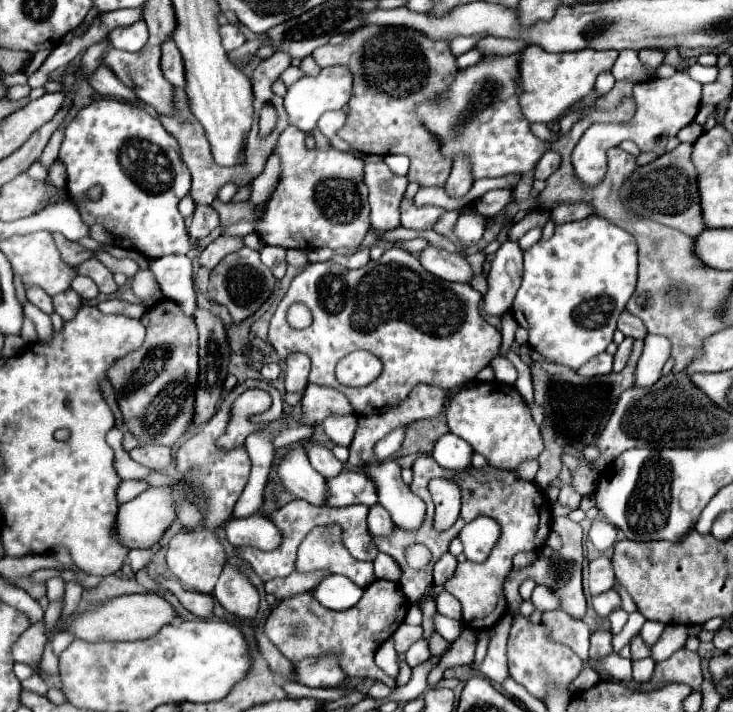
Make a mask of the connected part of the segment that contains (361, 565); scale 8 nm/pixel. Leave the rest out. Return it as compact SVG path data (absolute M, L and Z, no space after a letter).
M336 525L314 529L300 545L296 571L300 573L326 573L326 575L344 575L360 587L368 587L376 577L372 563L354 559L340 545L340 529Z

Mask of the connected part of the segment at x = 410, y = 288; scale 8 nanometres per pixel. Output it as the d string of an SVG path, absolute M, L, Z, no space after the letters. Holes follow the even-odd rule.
M392 247L392 249L384 251L382 259L370 261L370 265L354 269L354 271L344 269L344 267L336 265L334 261L306 265L294 277L288 293L280 301L276 313L270 321L268 339L272 343L272 349L280 357L280 361L286 361L288 353L310 355L312 371L308 375L308 383L338 389L340 393L344 393L348 397L356 415L368 417L374 413L374 409L400 405L400 401L404 401L404 397L408 397L412 387L422 381L432 383L436 387L456 389L456 387L476 379L476 373L482 367L486 367L492 361L492 357L498 355L498 347L500 347L500 331L494 329L492 325L488 325L478 311L480 299L482 299L480 293L474 291L470 285L440 281L438 277L432 277L432 273L428 273L420 265L418 257L414 257L412 253L408 253L400 247ZM294 303L304 303L310 309L312 319L314 319L310 327L306 327L306 329L290 327L286 313L288 313L290 305L294 305ZM356 349L374 353L382 361L384 369L380 373L380 377L366 387L360 387L360 389L342 387L334 375L334 367L344 355L348 355Z

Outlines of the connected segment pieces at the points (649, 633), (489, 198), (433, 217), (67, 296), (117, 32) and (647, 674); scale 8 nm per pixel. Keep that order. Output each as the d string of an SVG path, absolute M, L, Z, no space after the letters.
M646 621L644 627L642 627L642 631L640 631L640 635L642 635L642 639L644 639L644 643L646 643L648 647L654 647L656 641L660 639L660 633L662 633L664 629L666 629L664 623L658 623L658 621Z
M497 189L488 191L478 198L475 206L478 213L486 217L493 217L513 201L513 192L511 189Z
M404 197L402 203L400 203L400 213L402 213L402 227L416 229L416 231L426 231L426 229L434 229L434 225L446 213L446 209L440 209L436 205L434 207L432 205L418 207L414 203L414 199Z
M68 289L68 291L64 291L64 293L58 293L56 297L54 297L54 309L56 309L56 313L62 317L62 319L72 319L76 313L78 313L78 307L82 305L82 299L80 299L80 295L76 293L76 291L72 291L72 289Z
M136 21L136 25L128 29L114 29L108 35L112 47L122 51L140 51L148 41L148 27L144 21Z
M652 657L634 661L632 669L634 669L634 681L636 683L648 683L652 679L652 673L654 673L654 661L652 661Z

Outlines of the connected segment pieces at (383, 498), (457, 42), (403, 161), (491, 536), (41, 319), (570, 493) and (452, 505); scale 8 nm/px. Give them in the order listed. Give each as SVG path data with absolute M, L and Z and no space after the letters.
M388 459L382 461L380 465L364 467L362 471L370 475L372 481L376 481L380 505L388 509L392 521L404 531L420 529L426 517L426 505L402 481L400 463L396 459Z
M476 33L476 35L470 35L470 37L456 37L456 39L450 43L452 53L454 53L456 57L460 57L460 55L462 55L462 53L466 53L468 49L476 47L476 45L478 45L478 41L480 41L480 39L484 39L484 37L488 37L488 35L486 35L486 33Z
M386 155L386 157L384 157L384 163L386 163L386 165L390 167L390 171L396 173L396 175L406 175L406 173L408 173L408 167L410 167L408 157L404 157L404 155Z
M478 517L460 531L460 541L464 545L464 555L468 561L482 563L488 559L496 541L500 539L500 525L488 517Z
M26 303L24 315L34 323L36 333L38 333L38 341L50 341L52 339L52 323L50 323L50 317L46 313L42 313L34 305Z
M564 485L564 487L560 489L558 503L564 505L564 507L570 507L570 509L576 509L576 507L580 505L580 495L578 495L570 485Z
M432 479L428 485L434 505L436 505L436 515L434 515L434 527L446 529L450 527L461 510L462 494L460 487L454 481L448 479Z

